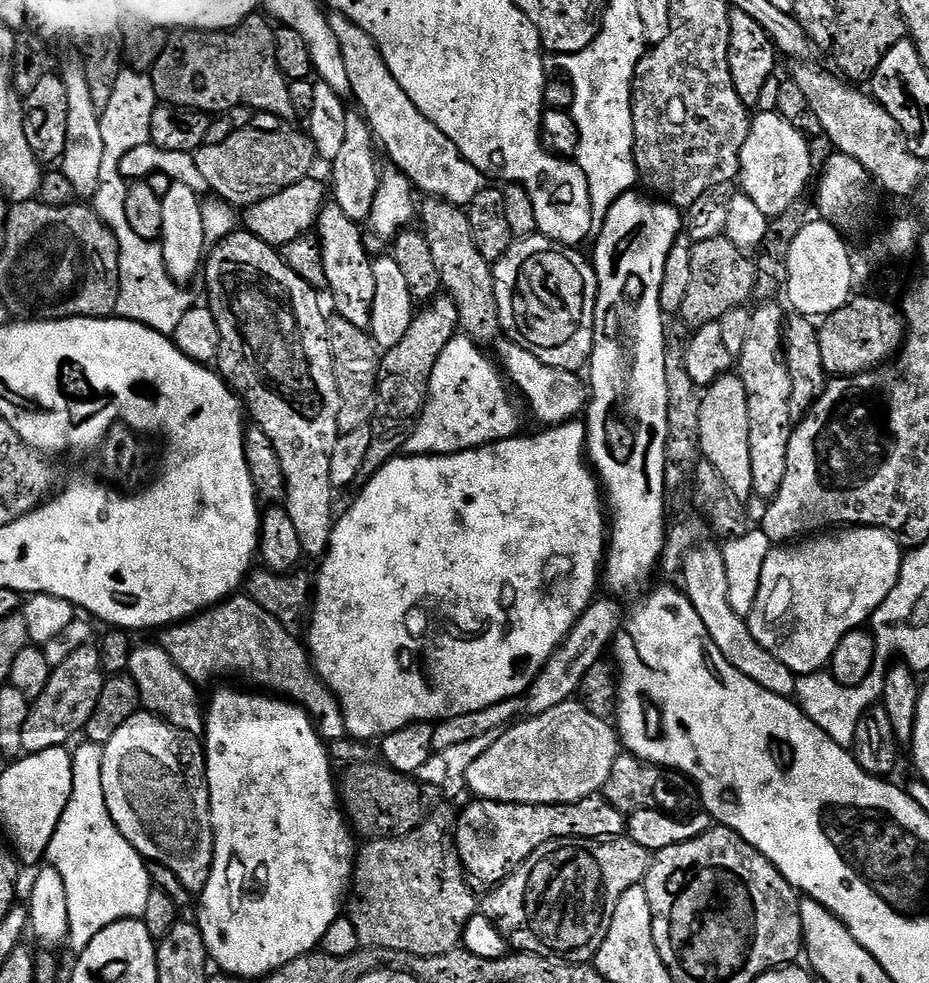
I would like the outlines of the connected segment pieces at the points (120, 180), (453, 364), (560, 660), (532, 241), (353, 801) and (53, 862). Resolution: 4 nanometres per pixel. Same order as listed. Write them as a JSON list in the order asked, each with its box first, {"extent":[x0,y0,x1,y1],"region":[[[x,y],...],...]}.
[{"extent":[94,70,194,337],"region":[[[121,70],[118,82],[114,82],[114,94],[110,94],[110,102],[101,111],[102,142],[106,146],[106,154],[102,154],[102,178],[94,197],[96,213],[106,226],[118,238],[120,247],[120,293],[116,303],[115,315],[121,320],[138,322],[155,332],[171,337],[182,318],[186,318],[194,300],[189,296],[189,289],[182,286],[179,292],[160,292],[160,268],[166,268],[166,262],[160,260],[136,260],[136,247],[146,241],[138,238],[134,230],[130,230],[130,221],[126,219],[126,194],[129,181],[120,172],[120,163],[126,154],[138,146],[149,143],[150,130],[154,110],[158,107],[156,91],[152,85],[151,75],[131,70]]]},{"extent":[404,334,521,456],"region":[[[457,334],[442,350],[442,358],[438,358],[434,374],[430,374],[424,412],[404,447],[407,455],[454,456],[495,440],[509,440],[521,431],[520,416],[512,405],[513,393],[505,377],[480,352],[481,345],[463,334]]]},{"extent":[527,598,624,715],"region":[[[603,598],[593,601],[572,628],[564,643],[547,660],[546,666],[529,691],[527,711],[531,715],[540,715],[546,710],[553,709],[554,706],[573,699],[579,691],[586,672],[604,658],[606,648],[609,649],[615,641],[616,633],[621,631],[623,622],[624,613],[622,614],[616,601],[603,600]]]},{"extent":[492,234,598,373],"region":[[[537,234],[513,243],[512,251],[492,265],[492,277],[494,294],[498,298],[500,327],[507,339],[522,346],[522,350],[530,350],[534,358],[546,362],[551,368],[579,373],[591,361],[598,289],[596,269],[589,257],[587,260],[575,247],[556,244],[550,237]]]},{"extent":[338,762,426,841],"region":[[[373,762],[370,764],[350,764],[347,765],[348,772],[338,784],[338,795],[342,801],[343,811],[350,821],[357,837],[364,836],[365,841],[389,840],[395,836],[405,836],[413,832],[424,820],[426,807],[424,808],[424,792],[415,779],[403,776],[401,772],[394,771],[383,762]]]},{"extent":[46,742,154,954],"region":[[[84,742],[80,749],[72,752],[73,793],[69,804],[61,816],[49,843],[46,860],[51,867],[62,874],[66,882],[66,906],[70,906],[70,926],[67,943],[72,944],[73,953],[79,954],[94,942],[94,934],[102,934],[106,926],[119,920],[139,920],[146,910],[146,898],[150,898],[154,887],[148,877],[148,864],[139,852],[126,842],[126,838],[116,828],[110,810],[106,810],[106,794],[102,794],[102,758],[104,750],[101,745]]]}]

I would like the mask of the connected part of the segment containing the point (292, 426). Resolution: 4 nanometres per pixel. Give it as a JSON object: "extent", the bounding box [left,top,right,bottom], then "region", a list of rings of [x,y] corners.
{"extent":[202,230,342,562],"region":[[[237,230],[232,232],[224,240],[219,241],[213,250],[207,255],[206,265],[202,270],[202,281],[208,287],[207,307],[211,308],[214,314],[214,322],[218,322],[218,334],[220,335],[220,359],[218,361],[218,371],[224,377],[225,384],[240,397],[251,423],[255,427],[261,428],[270,438],[274,445],[274,451],[278,454],[278,462],[282,462],[282,474],[284,475],[284,490],[286,493],[286,509],[290,514],[290,522],[294,522],[294,530],[298,533],[298,539],[302,542],[302,550],[305,557],[313,562],[319,561],[327,556],[330,538],[334,527],[334,515],[332,516],[332,495],[334,489],[330,482],[330,462],[336,453],[336,444],[340,441],[342,429],[340,427],[340,395],[338,386],[334,378],[334,362],[332,361],[332,351],[328,341],[329,317],[324,316],[324,308],[320,305],[317,289],[310,287],[290,266],[286,266],[283,255],[271,244],[262,242],[260,238],[247,230]]]}

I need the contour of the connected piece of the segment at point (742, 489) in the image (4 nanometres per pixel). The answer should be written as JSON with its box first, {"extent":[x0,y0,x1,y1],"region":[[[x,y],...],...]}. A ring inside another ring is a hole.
{"extent":[699,374,753,500],"region":[[[729,374],[718,378],[701,395],[699,415],[699,455],[718,470],[725,489],[740,500],[753,499],[750,474],[750,406],[746,386],[739,375]]]}

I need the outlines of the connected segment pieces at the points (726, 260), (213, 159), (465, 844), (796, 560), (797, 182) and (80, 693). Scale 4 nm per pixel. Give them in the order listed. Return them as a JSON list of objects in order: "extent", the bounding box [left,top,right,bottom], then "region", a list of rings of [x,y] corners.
[{"extent":[678,236,756,329],"region":[[[727,236],[693,243],[690,267],[690,287],[686,293],[686,302],[682,302],[682,310],[678,314],[679,319],[684,319],[689,324],[689,329],[715,324],[740,310],[748,299],[753,299],[756,290],[756,261],[731,244]]]},{"extent":[194,126,318,210],"region":[[[256,126],[233,131],[222,141],[209,142],[199,148],[194,155],[198,171],[208,183],[208,192],[213,197],[223,200],[224,203],[231,204],[236,210],[253,208],[258,202],[309,179],[311,172],[308,171],[311,170],[312,163],[317,163],[318,160],[316,148],[307,135],[295,136],[292,132],[259,132]]]},{"extent":[454,794,626,890],"region":[[[602,794],[587,796],[573,804],[503,804],[497,800],[471,801],[464,808],[464,813],[459,813],[454,824],[454,839],[456,853],[460,856],[460,864],[473,889],[491,890],[510,875],[524,860],[530,858],[530,854],[536,848],[542,847],[547,840],[559,840],[561,838],[575,838],[577,840],[611,840],[620,838],[626,832],[625,813],[614,810],[610,802]]]},{"extent":[746,526,904,677],"region":[[[844,526],[839,530],[829,531],[827,534],[820,534],[815,538],[805,539],[803,542],[793,543],[791,546],[773,547],[772,552],[766,558],[766,566],[762,566],[762,582],[758,586],[758,598],[754,602],[752,613],[746,618],[754,642],[758,642],[758,646],[762,646],[762,650],[769,652],[778,662],[782,662],[782,666],[795,672],[797,677],[811,676],[827,669],[832,655],[838,650],[838,642],[842,642],[842,638],[846,634],[857,631],[864,624],[867,625],[878,610],[878,606],[882,606],[882,602],[886,602],[890,590],[894,590],[900,577],[900,567],[904,564],[904,556],[902,551],[900,552],[900,548],[902,549],[901,541],[893,533],[884,528],[863,526]]]},{"extent":[738,111,812,218],"region":[[[777,111],[760,112],[753,119],[752,133],[746,138],[746,146],[742,146],[738,184],[743,195],[748,196],[750,202],[754,202],[758,210],[762,210],[762,214],[770,218],[781,216],[786,209],[793,207],[799,201],[796,199],[803,194],[804,187],[812,176],[812,152],[808,149],[808,144],[810,144],[809,137],[803,136],[797,128],[790,126],[790,122],[783,120]]]},{"extent":[22,646,105,754],"region":[[[96,646],[76,650],[62,666],[52,669],[46,690],[37,700],[31,701],[28,709],[22,730],[24,752],[29,754],[51,747],[65,747],[75,732],[83,733],[98,706],[105,679],[105,670],[100,665],[100,649]]]}]

